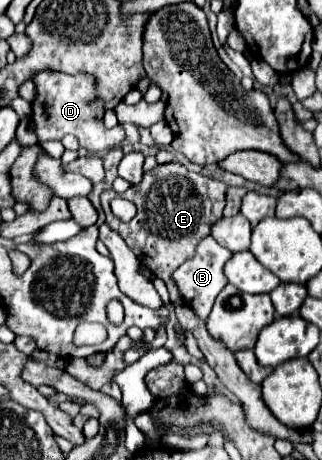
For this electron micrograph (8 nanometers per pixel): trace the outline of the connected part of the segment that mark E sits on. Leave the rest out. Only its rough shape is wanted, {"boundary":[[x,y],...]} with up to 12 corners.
{"boundary":[[171,161],[121,195],[137,215],[107,225],[173,305],[171,275],[223,217],[225,183]]}

